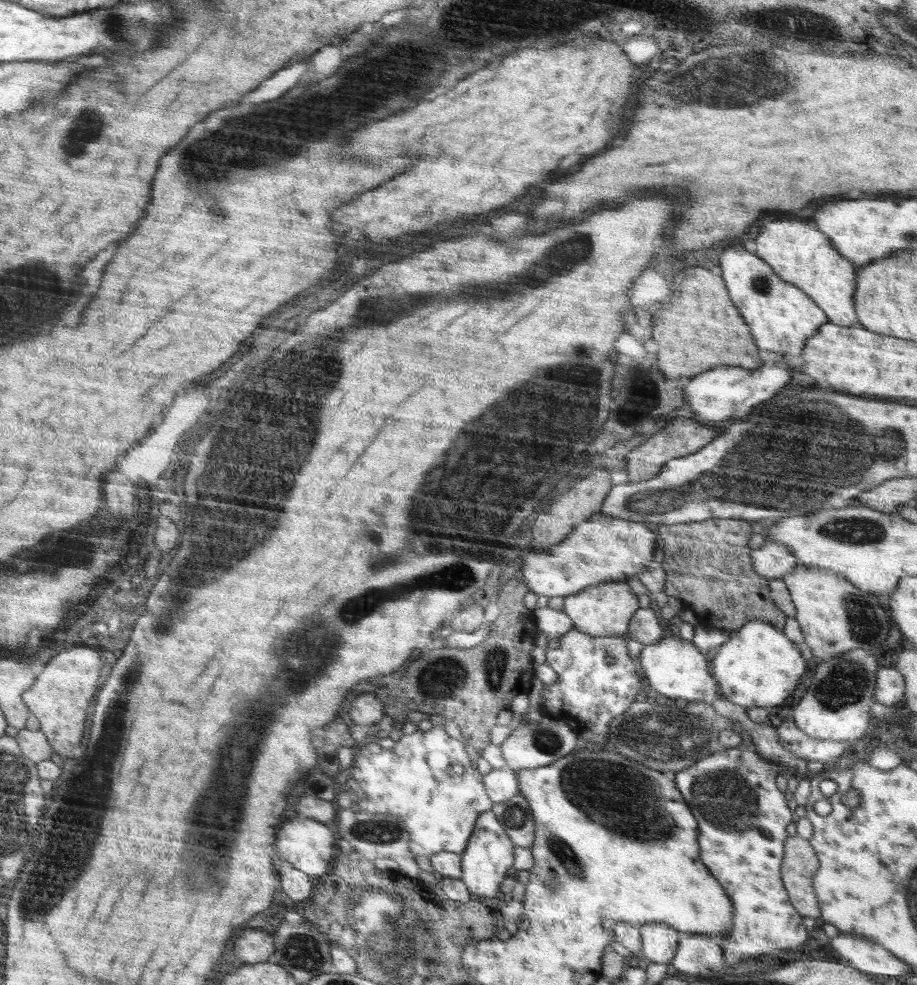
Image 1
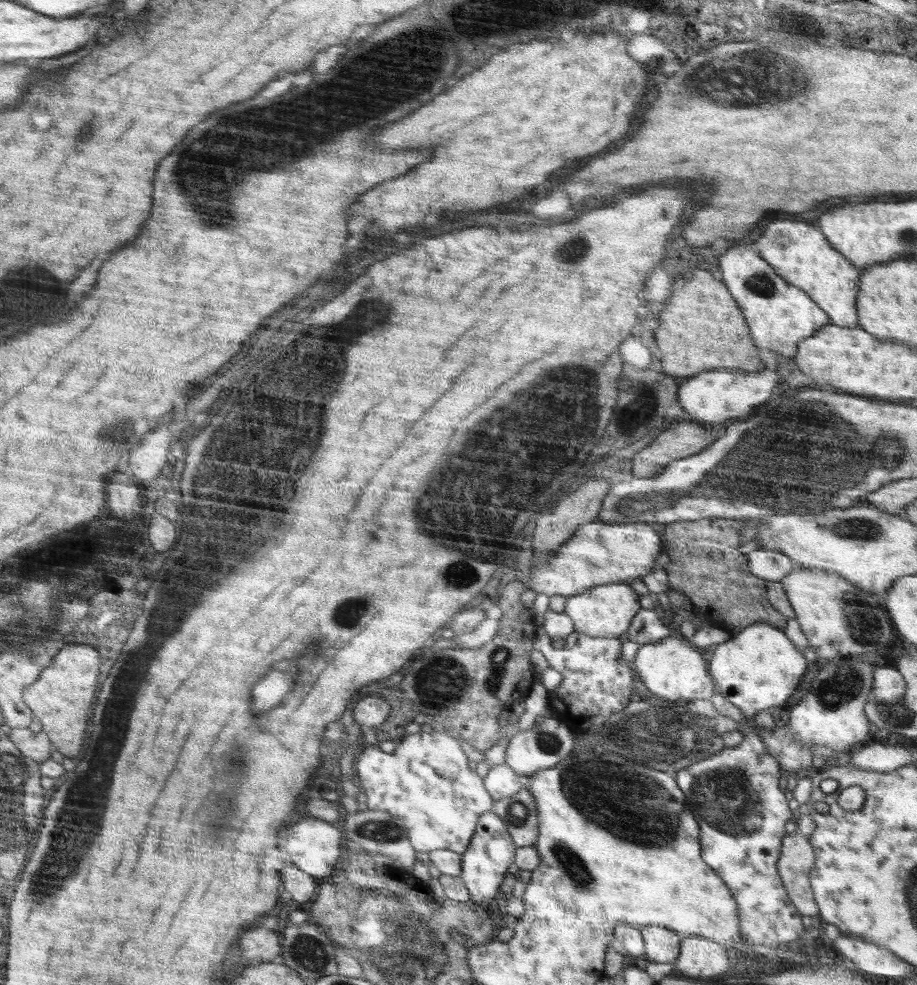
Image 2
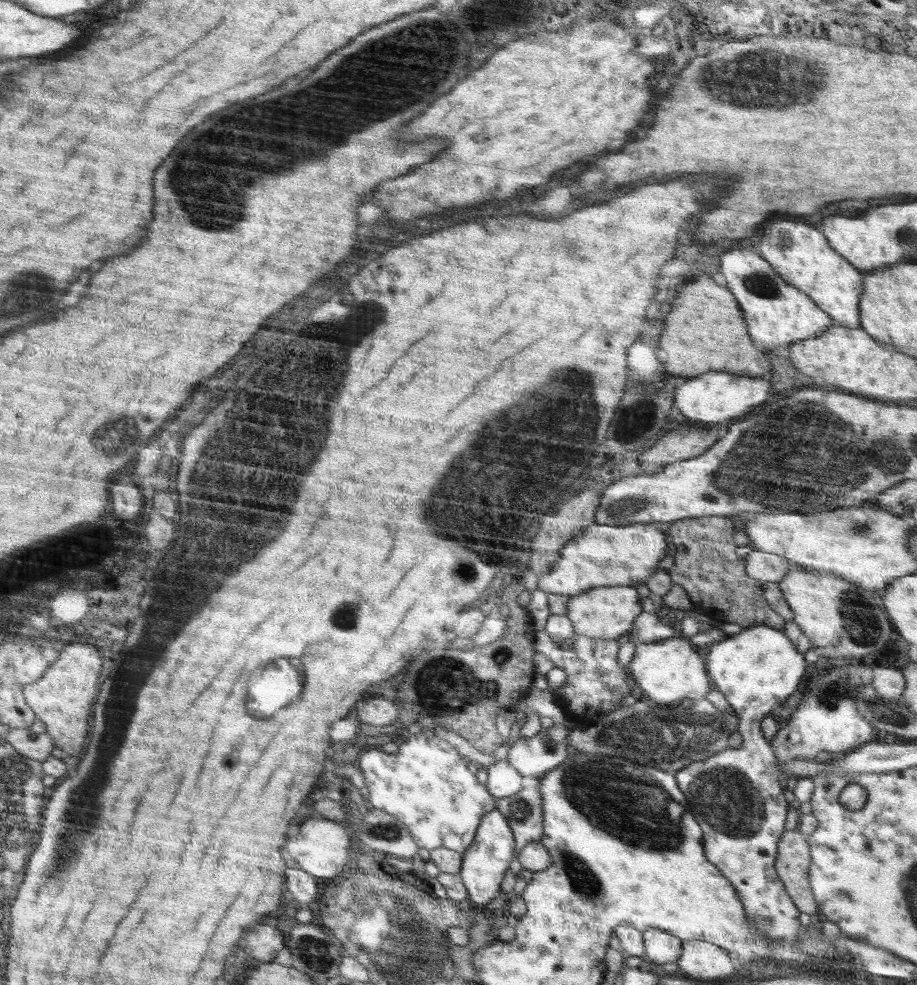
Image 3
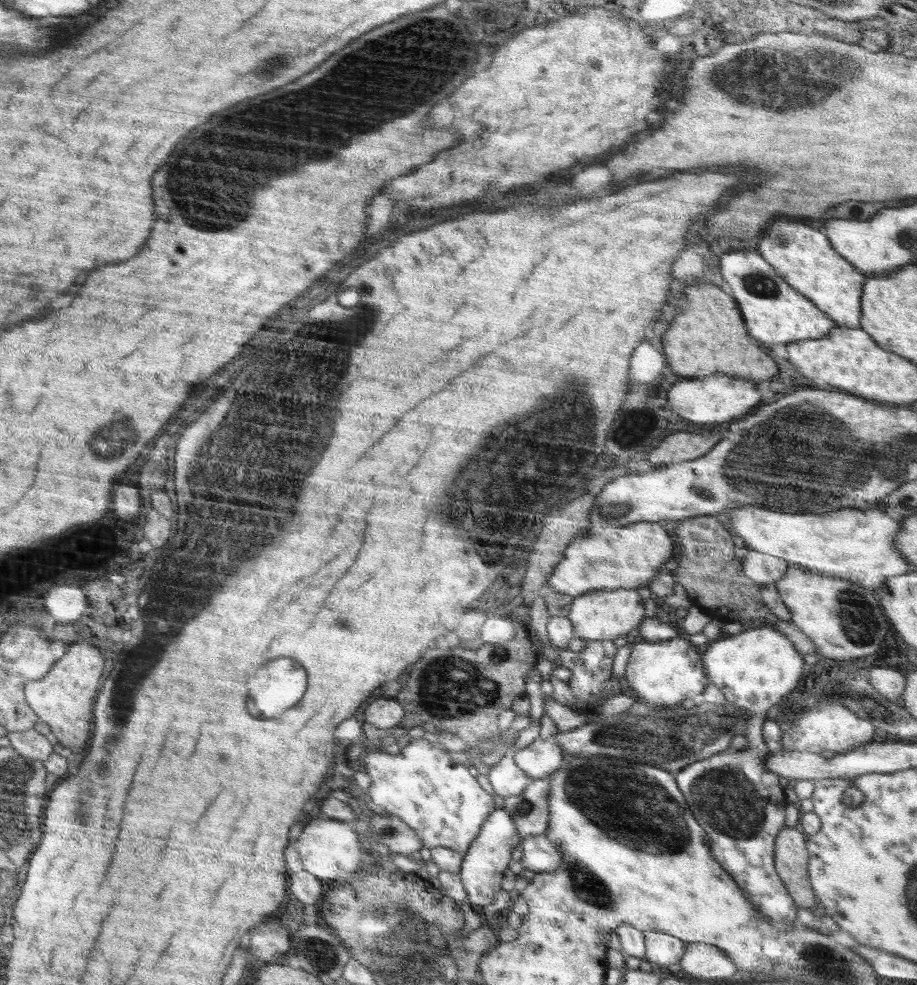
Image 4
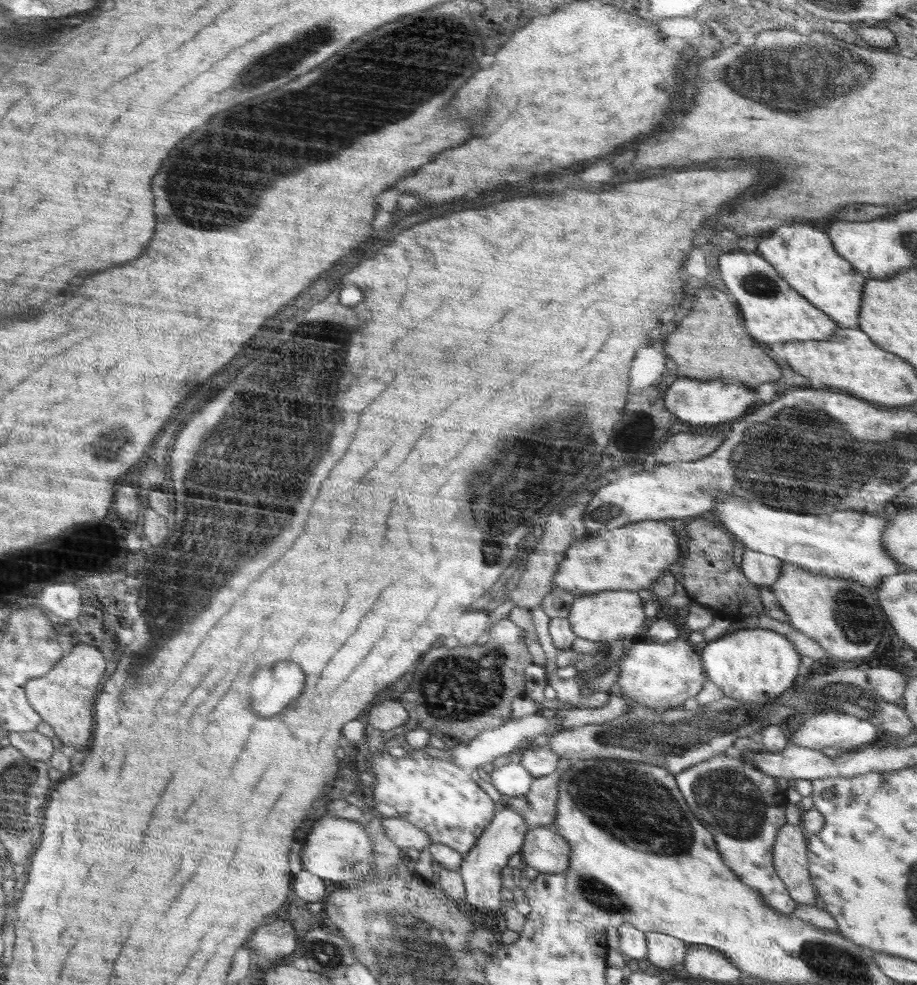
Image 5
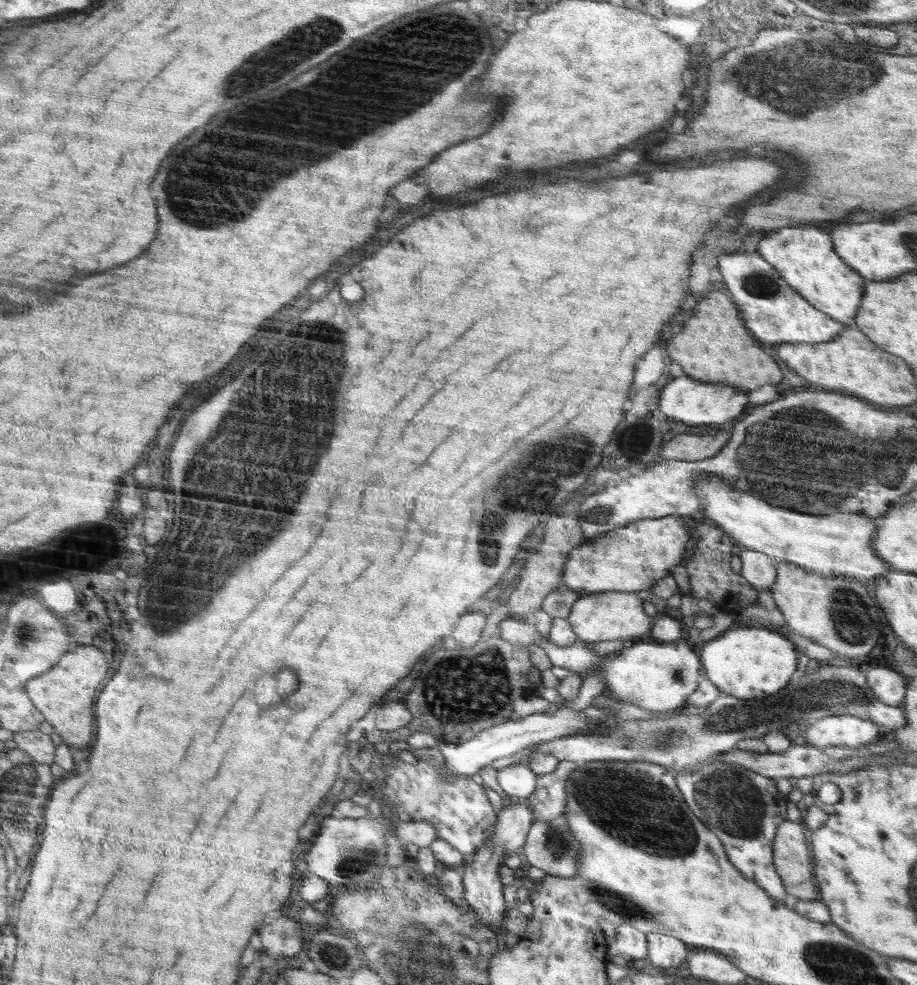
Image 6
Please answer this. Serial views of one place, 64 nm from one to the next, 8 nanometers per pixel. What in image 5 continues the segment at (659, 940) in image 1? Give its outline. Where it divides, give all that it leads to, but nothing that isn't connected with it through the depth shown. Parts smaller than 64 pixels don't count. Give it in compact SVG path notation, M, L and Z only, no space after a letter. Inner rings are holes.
M646 932L647 956L645 961L652 966L670 968L683 962L688 944L669 934Z

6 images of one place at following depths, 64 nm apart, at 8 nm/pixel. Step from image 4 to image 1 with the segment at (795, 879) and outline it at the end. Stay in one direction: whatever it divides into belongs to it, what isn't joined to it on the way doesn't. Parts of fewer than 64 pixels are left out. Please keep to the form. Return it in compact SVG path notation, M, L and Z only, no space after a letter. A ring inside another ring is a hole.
M789 836L784 843L781 877L792 906L803 917L820 918L812 877L818 872L819 860L809 839Z

